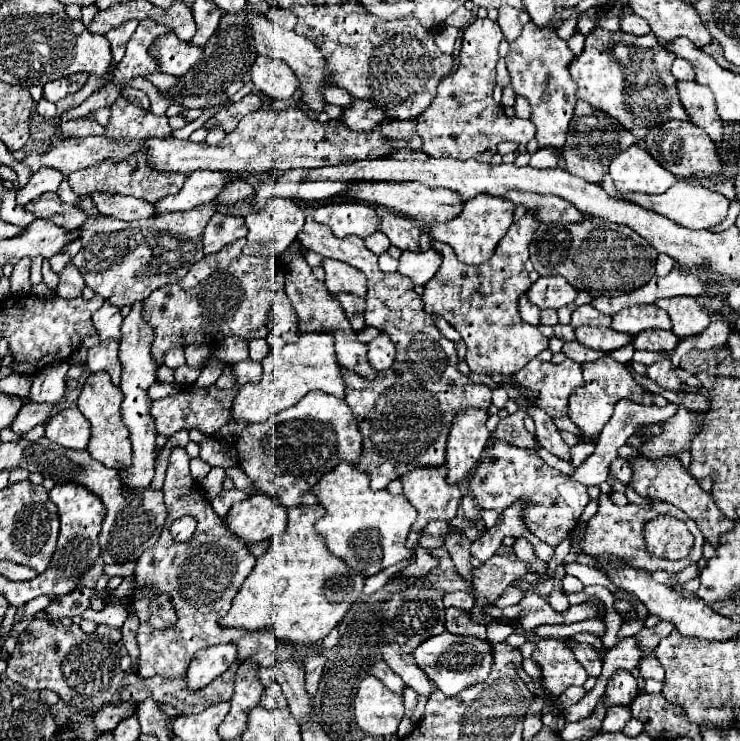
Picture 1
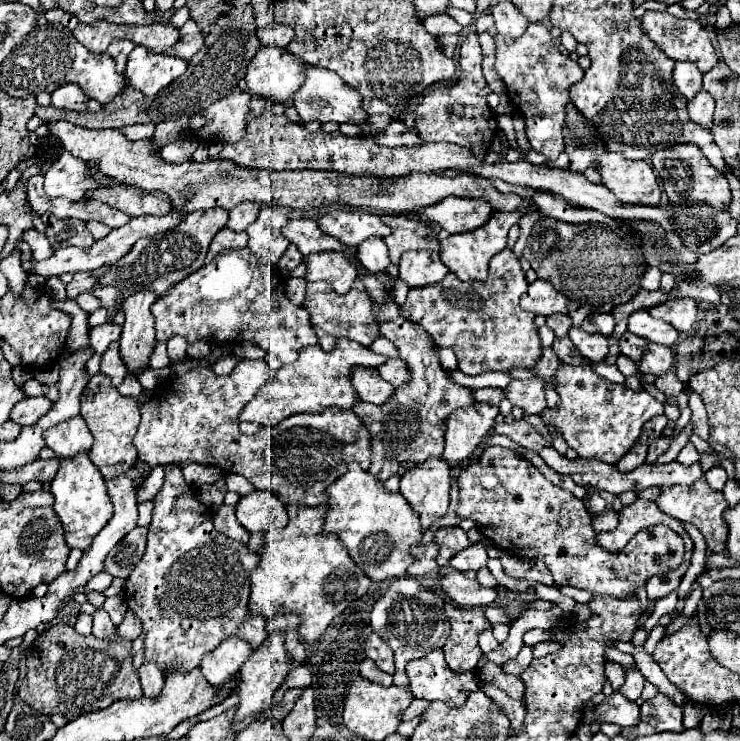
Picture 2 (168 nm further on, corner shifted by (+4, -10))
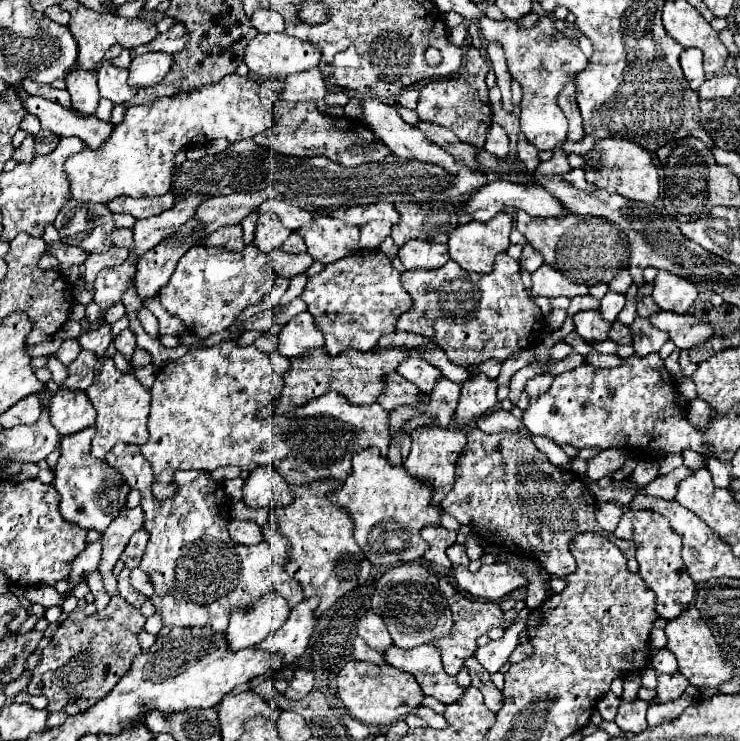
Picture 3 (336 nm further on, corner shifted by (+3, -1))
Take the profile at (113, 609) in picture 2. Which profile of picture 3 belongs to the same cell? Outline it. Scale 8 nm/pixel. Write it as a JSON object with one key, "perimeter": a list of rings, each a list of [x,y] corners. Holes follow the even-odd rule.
{"perimeter":[[[112,595],[106,613],[86,617],[82,611],[72,611],[58,625],[48,647],[42,649],[26,693],[44,695],[48,699],[48,713],[60,711],[68,701],[104,699],[122,675],[130,671],[136,655],[140,655],[138,633],[144,629],[144,623],[140,609],[130,607],[118,595]]]}

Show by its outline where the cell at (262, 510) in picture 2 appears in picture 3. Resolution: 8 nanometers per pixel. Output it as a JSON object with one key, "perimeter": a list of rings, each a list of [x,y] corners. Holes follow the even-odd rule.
{"perimeter":[[[272,465],[254,469],[246,479],[242,493],[242,501],[250,509],[276,509],[286,507],[294,501],[290,485],[284,481],[284,477],[280,477],[280,473],[276,473]]]}

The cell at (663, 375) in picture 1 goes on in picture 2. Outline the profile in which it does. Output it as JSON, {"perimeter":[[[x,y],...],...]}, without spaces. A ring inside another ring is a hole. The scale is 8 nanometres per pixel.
{"perimeter":[[[649,344],[639,362],[639,370],[643,374],[655,374],[655,376],[665,374],[671,366],[673,366],[673,350],[661,344]]]}

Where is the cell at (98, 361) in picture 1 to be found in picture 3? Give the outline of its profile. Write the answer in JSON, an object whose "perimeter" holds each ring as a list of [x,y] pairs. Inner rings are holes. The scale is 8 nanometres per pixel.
{"perimeter":[[[124,329],[124,331],[120,331],[114,337],[114,347],[116,347],[118,353],[122,353],[130,361],[132,359],[132,353],[136,349],[136,339],[134,339],[134,335],[128,329]]]}

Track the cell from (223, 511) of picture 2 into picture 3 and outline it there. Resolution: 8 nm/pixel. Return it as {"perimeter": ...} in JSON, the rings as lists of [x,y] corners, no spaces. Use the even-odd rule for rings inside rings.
{"perimeter":[[[230,519],[228,521],[228,531],[230,531],[230,537],[236,543],[242,543],[242,545],[256,545],[256,543],[260,543],[264,539],[262,529],[254,521]]]}

